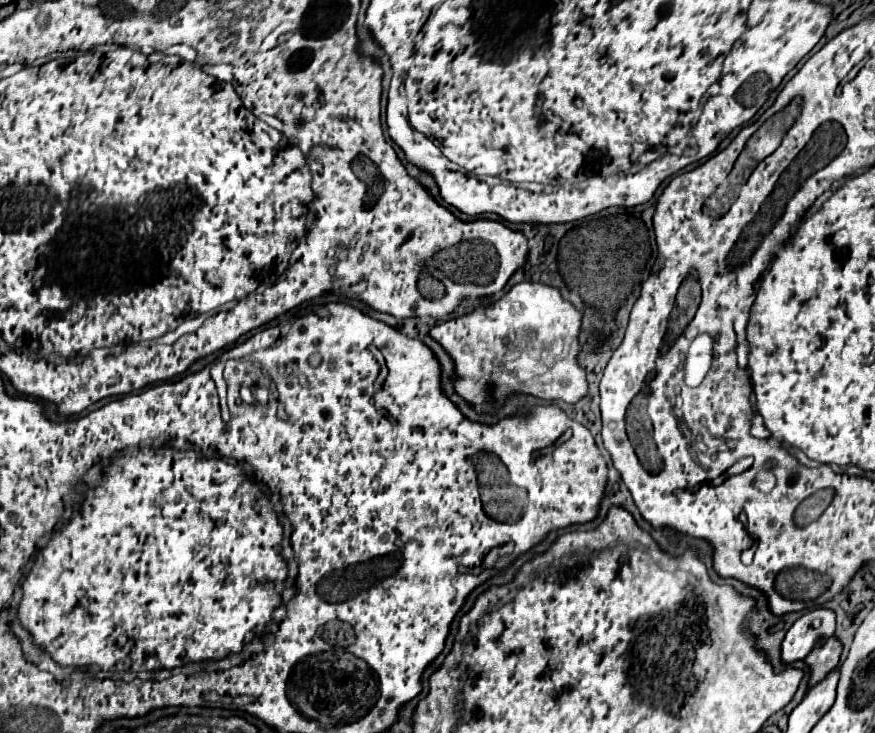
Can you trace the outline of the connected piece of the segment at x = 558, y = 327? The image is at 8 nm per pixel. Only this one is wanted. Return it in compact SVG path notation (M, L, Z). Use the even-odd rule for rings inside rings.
M521 282L521 284L515 284L501 300L497 300L495 304L491 306L485 306L485 308L477 308L473 310L471 314L465 314L465 316L459 316L459 318L451 318L439 326L435 326L431 330L431 336L453 356L455 360L455 374L457 374L457 382L455 382L455 390L471 404L477 406L477 410L489 410L487 402L489 402L489 392L487 388L493 386L493 400L495 404L493 406L499 406L507 394L511 392L523 392L523 394L531 394L531 396L537 396L537 398L543 398L543 400L563 400L563 402L569 402L569 404L575 404L577 400L581 400L585 394L587 394L587 380L585 380L585 370L577 364L577 354L579 354L579 326L581 326L581 312L575 310L569 302L565 302L561 296L559 296L559 290L557 288L551 288L551 286L543 286L543 284L531 284L531 282Z

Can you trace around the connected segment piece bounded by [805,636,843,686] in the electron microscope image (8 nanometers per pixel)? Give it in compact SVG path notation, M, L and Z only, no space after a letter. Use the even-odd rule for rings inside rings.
M829 636L825 640L819 640L813 650L809 652L807 656L807 666L811 668L811 682L809 686L817 684L819 680L823 680L823 676L827 672L831 672L837 664L839 664L839 658L841 658L841 652L843 652L843 644L837 636Z

